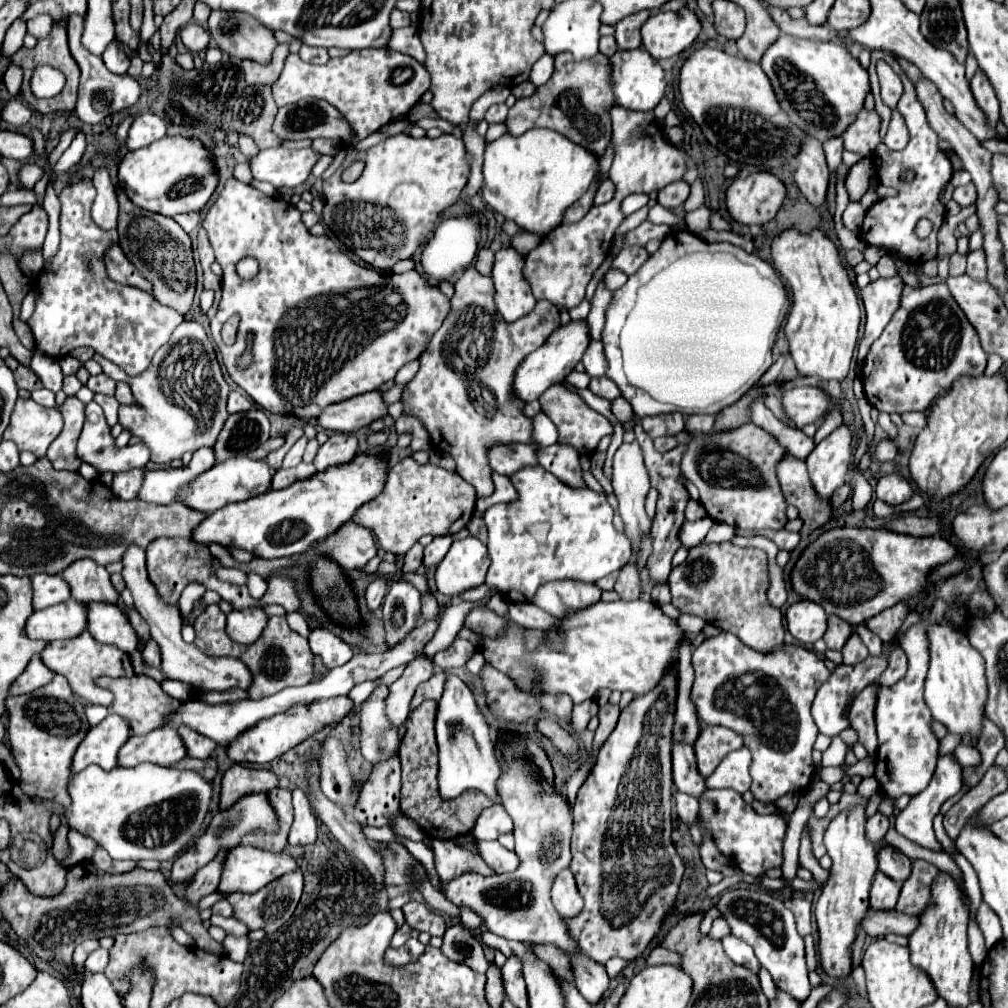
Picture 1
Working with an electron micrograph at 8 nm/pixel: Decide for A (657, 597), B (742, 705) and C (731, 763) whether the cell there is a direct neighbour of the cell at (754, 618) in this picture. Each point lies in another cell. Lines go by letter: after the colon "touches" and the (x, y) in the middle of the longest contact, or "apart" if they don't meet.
A: touches (669, 591)
B: touches (748, 645)
C: apart

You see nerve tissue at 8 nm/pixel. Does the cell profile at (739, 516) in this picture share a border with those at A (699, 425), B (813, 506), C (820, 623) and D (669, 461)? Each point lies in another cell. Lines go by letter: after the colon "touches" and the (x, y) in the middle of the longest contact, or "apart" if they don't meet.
A: touches (700, 433)
B: touches (779, 481)
C: apart
D: touches (681, 460)

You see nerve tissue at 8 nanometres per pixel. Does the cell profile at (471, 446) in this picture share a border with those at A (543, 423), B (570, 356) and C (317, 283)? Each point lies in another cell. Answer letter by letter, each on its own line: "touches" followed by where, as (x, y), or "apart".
A: touches (531, 432)
B: touches (522, 360)
C: touches (437, 329)

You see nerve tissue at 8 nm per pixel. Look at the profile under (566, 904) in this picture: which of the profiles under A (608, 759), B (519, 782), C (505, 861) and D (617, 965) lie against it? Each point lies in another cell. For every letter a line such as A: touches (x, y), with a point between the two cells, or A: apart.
A: touches (578, 893)
B: touches (551, 897)
C: apart
D: apart

